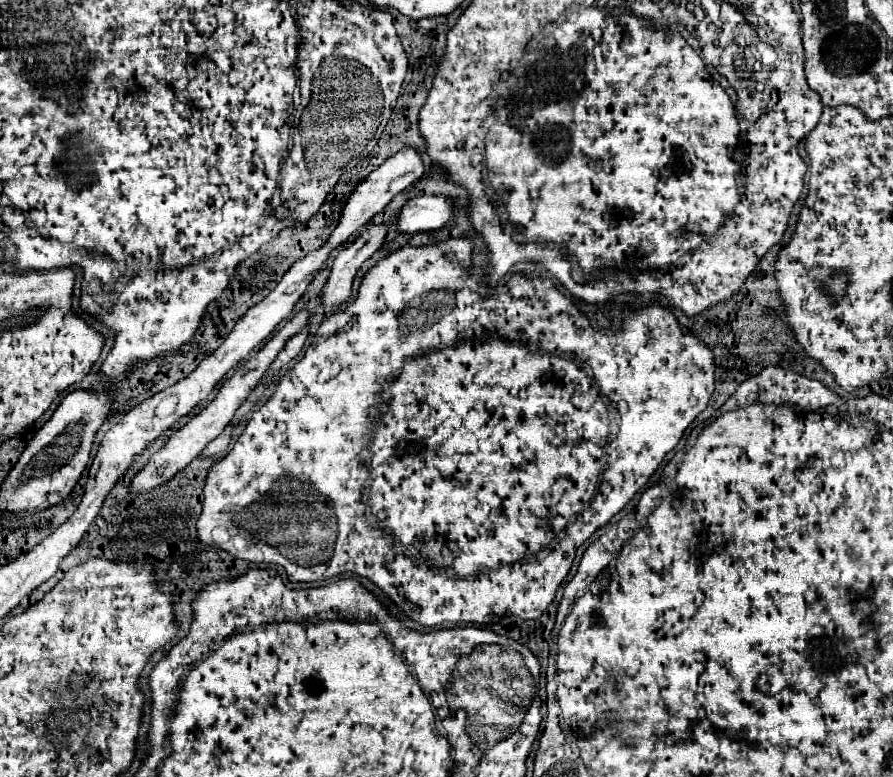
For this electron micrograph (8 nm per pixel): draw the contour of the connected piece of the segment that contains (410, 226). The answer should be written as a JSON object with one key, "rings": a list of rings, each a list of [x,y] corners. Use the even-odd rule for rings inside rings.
{"rings":[[[419,196],[409,200],[397,218],[399,234],[421,234],[441,228],[453,214],[451,200],[445,196]]]}

